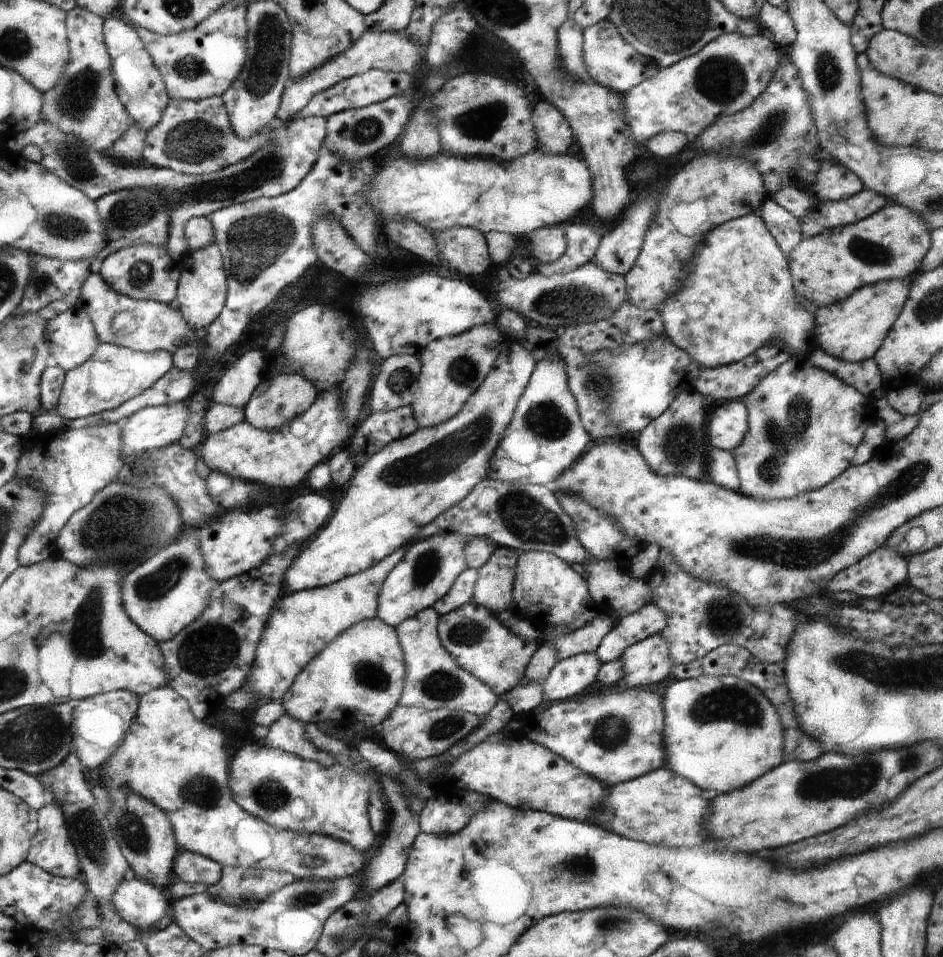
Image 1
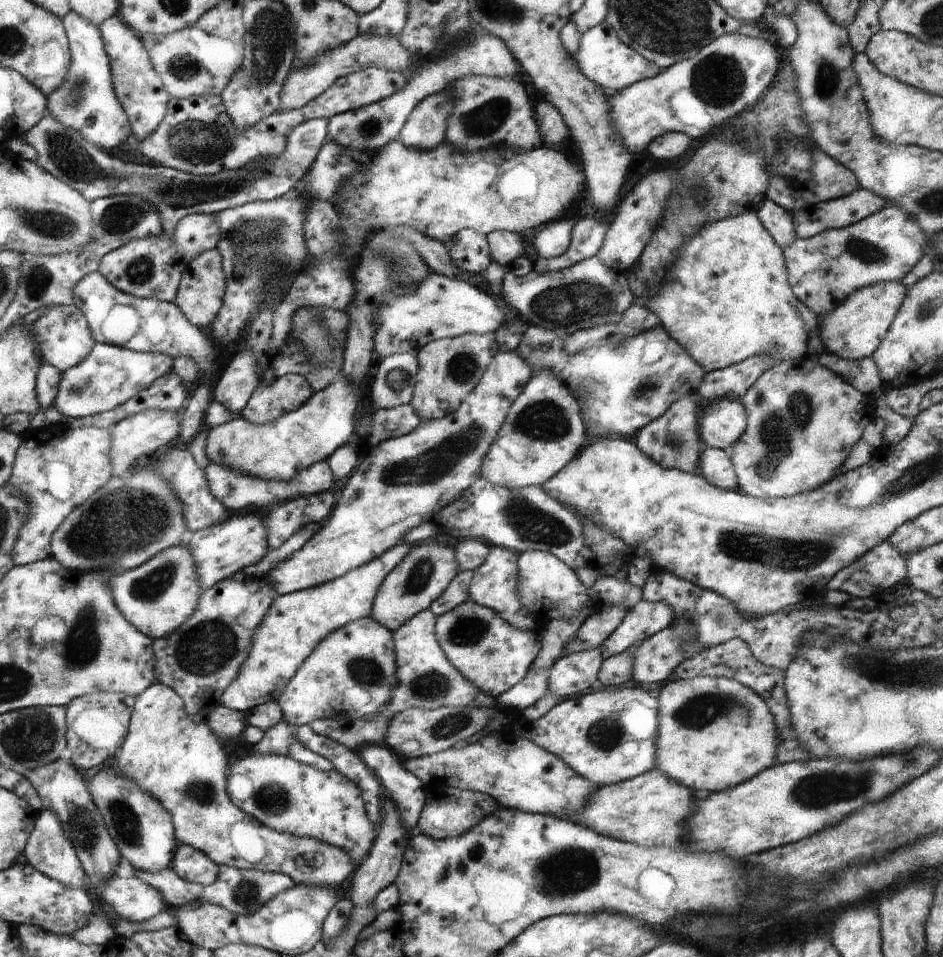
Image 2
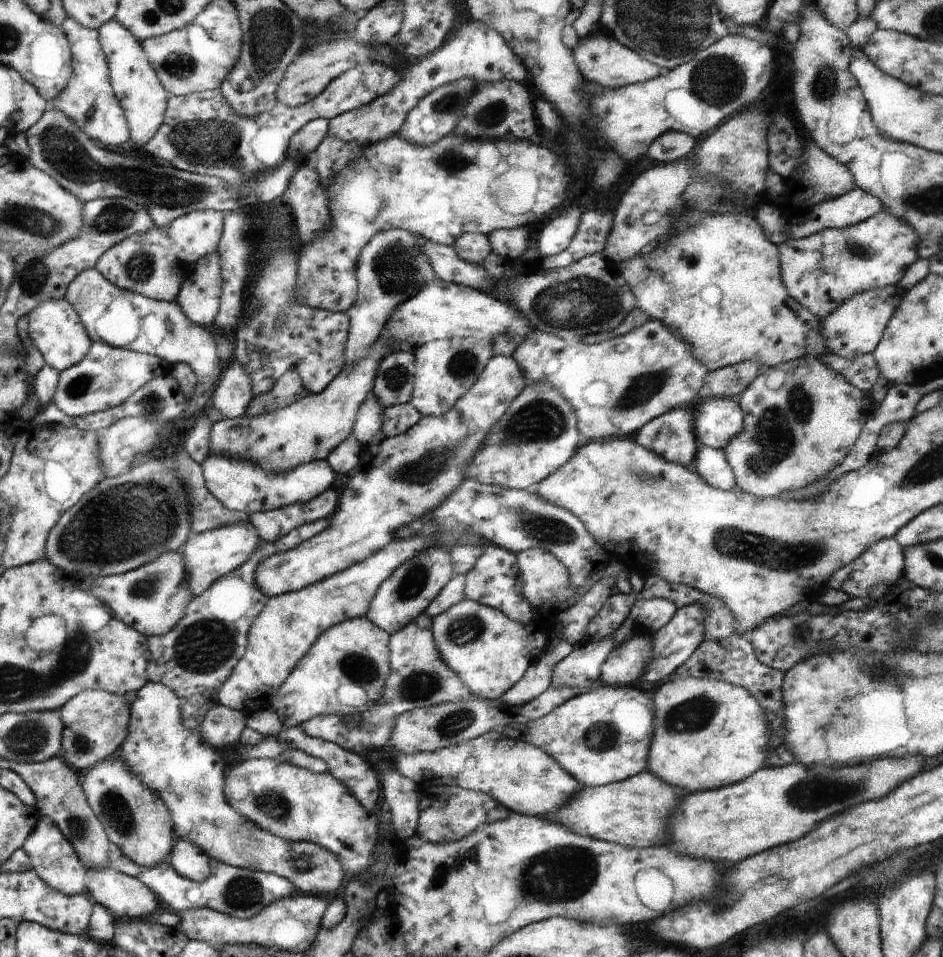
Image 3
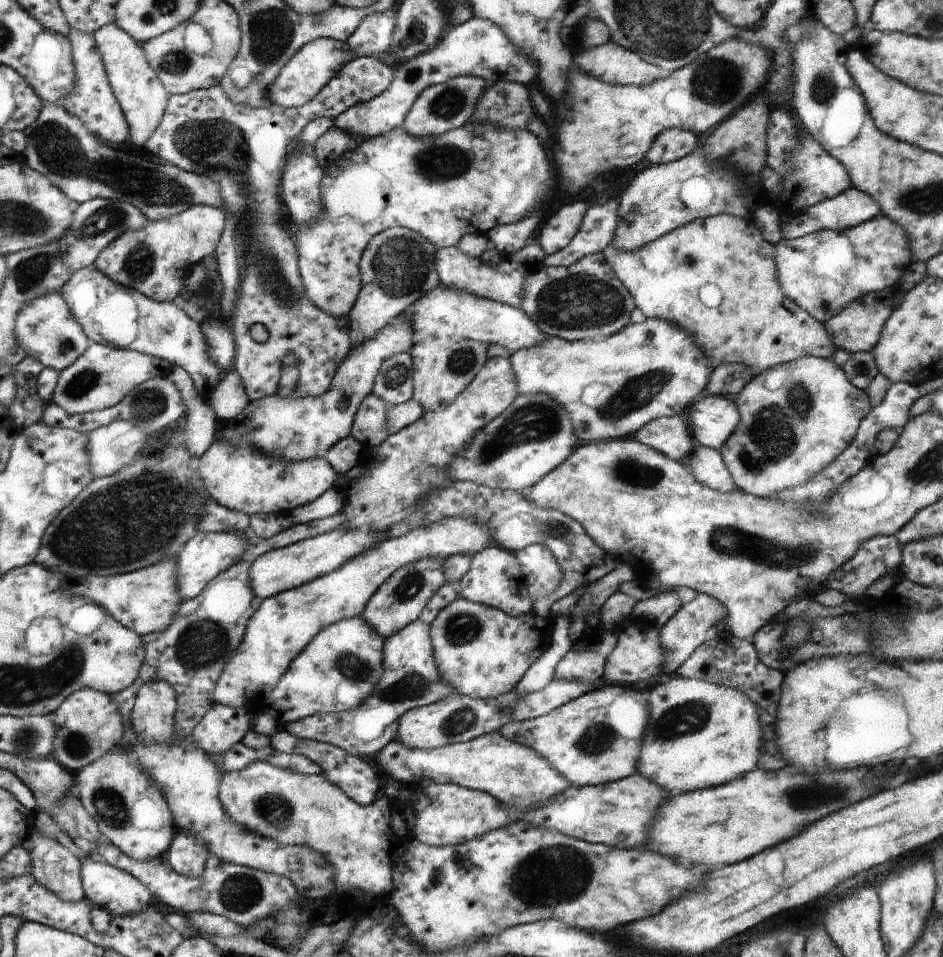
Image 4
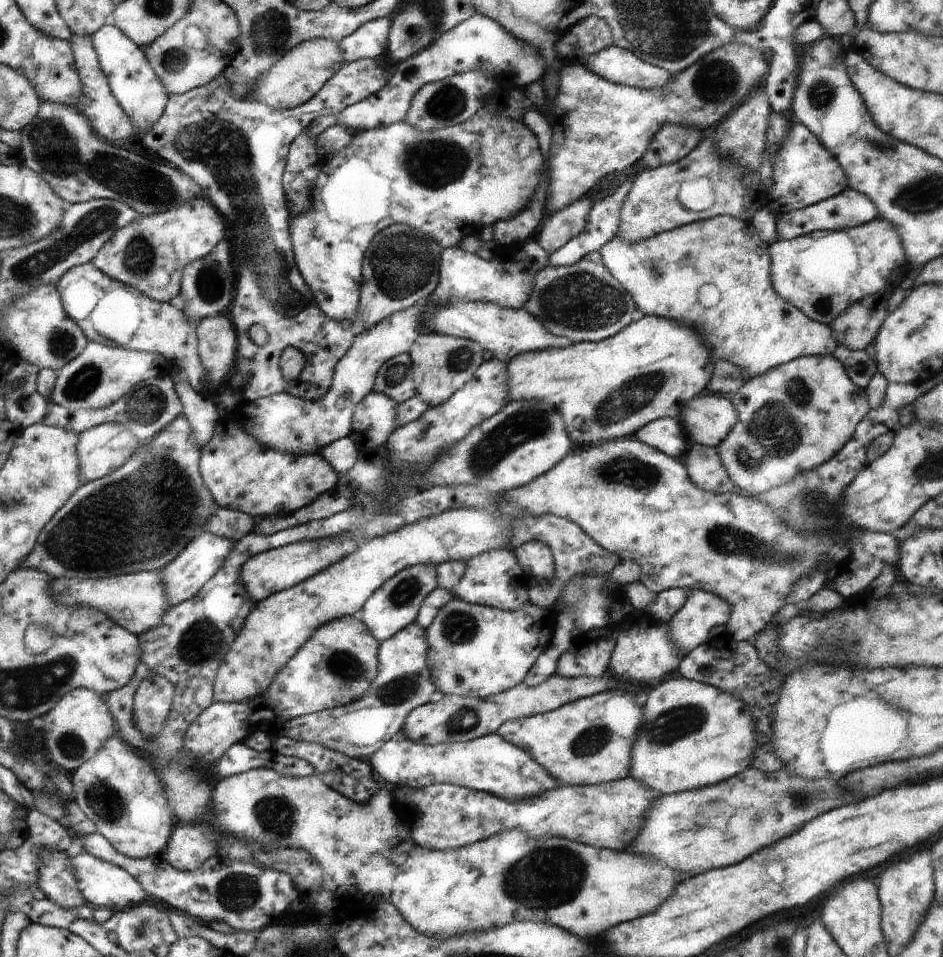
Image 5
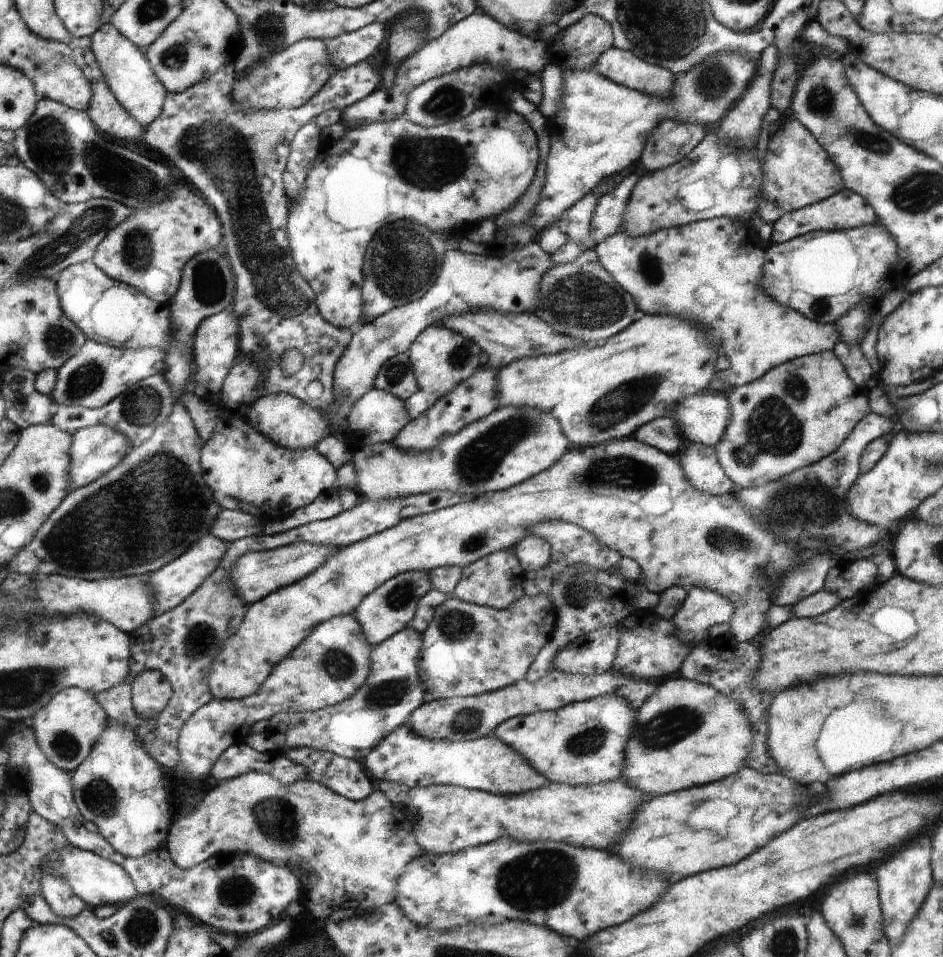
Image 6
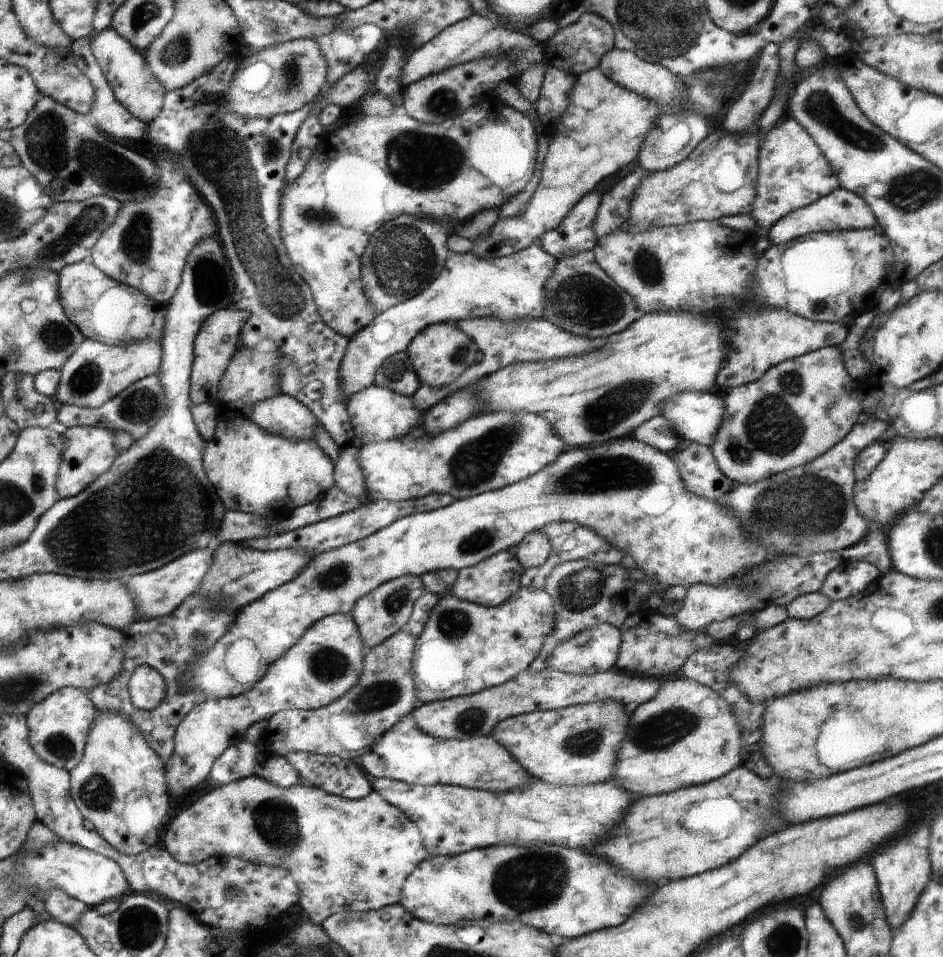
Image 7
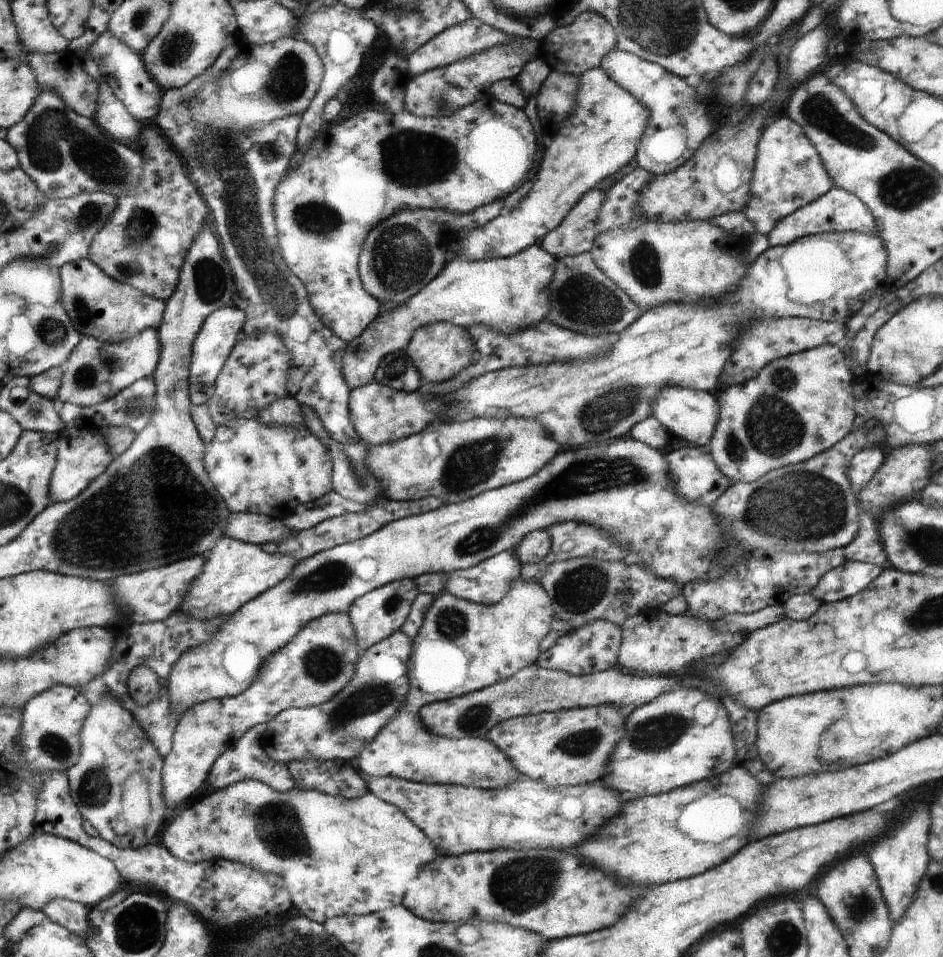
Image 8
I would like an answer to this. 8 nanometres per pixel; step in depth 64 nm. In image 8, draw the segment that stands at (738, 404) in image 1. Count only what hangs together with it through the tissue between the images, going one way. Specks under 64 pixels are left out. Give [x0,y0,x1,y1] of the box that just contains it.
[652,386,720,447]

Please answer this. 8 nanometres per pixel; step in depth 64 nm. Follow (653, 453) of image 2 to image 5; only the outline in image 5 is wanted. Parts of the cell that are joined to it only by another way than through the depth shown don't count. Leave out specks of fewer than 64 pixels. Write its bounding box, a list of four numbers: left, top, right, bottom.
[636,416,688,458]

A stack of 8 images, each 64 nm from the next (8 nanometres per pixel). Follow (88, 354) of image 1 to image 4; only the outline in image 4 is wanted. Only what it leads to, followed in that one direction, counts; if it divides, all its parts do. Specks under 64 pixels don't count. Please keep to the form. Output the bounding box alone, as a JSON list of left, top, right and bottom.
[16,292,94,372]

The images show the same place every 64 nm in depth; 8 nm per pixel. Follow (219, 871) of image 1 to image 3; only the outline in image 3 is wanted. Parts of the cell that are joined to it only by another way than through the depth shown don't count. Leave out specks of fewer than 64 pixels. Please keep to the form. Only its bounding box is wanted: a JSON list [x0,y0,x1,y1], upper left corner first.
[171,838,209,882]

